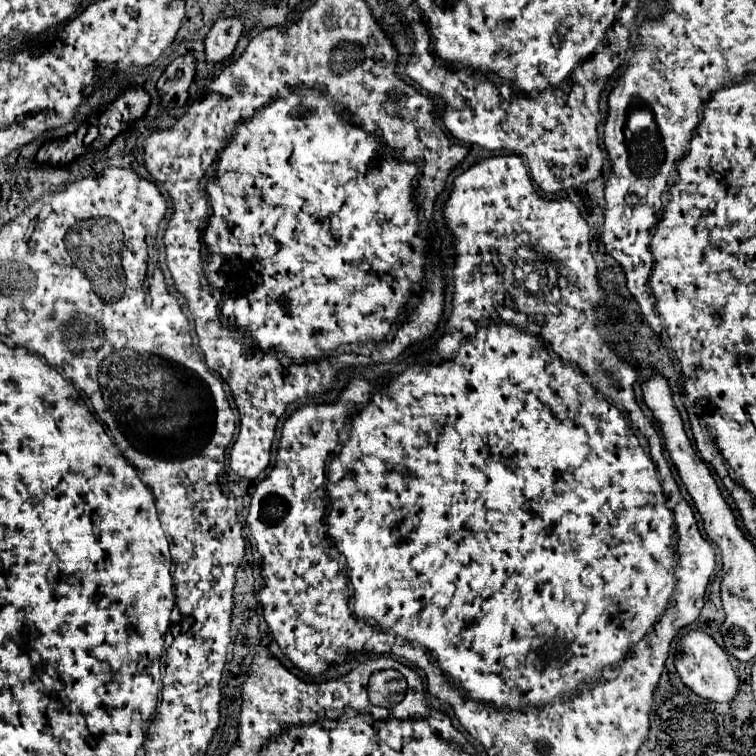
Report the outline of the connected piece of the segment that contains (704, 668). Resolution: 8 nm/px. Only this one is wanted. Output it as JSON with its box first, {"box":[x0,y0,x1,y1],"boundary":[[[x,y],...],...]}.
{"box":[674,631,740,703],"boundary":[[[690,631],[682,641],[680,641],[680,647],[678,647],[678,655],[674,659],[674,665],[676,665],[676,671],[682,679],[682,683],[686,687],[690,687],[696,695],[704,697],[704,699],[710,699],[710,701],[716,701],[716,703],[728,703],[736,697],[738,693],[738,687],[740,687],[740,681],[738,681],[738,675],[736,671],[732,669],[730,665],[730,659],[728,655],[724,653],[724,649],[704,631]]]}

